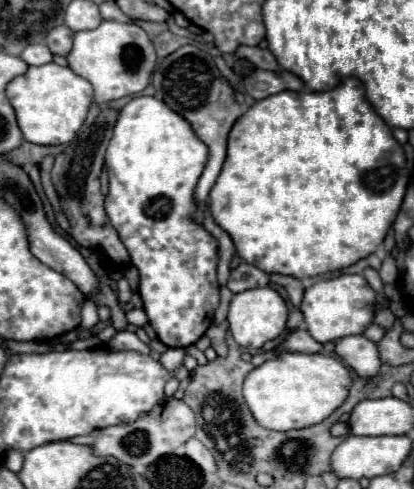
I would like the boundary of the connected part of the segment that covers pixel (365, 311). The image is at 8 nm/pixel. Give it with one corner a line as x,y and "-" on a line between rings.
343,274
333,280
319,280
305,290
301,312
311,336
325,344
351,334
363,334
375,316
375,290
359,274

